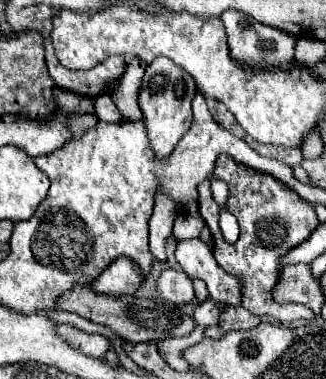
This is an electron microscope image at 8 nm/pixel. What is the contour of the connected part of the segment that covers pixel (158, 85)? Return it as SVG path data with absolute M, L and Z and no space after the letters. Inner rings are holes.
M163 56L155 58L147 66L141 82L141 90L139 90L139 108L143 112L143 122L147 126L149 144L159 160L167 158L177 146L177 142L181 140L181 136L189 130L193 120L193 114L191 114L193 96L195 96L193 78L183 68L175 66L175 62L171 62L169 58L163 58Z

